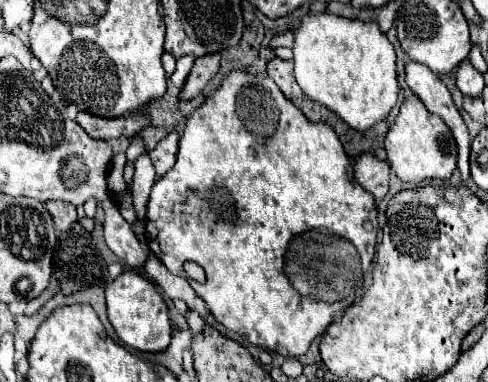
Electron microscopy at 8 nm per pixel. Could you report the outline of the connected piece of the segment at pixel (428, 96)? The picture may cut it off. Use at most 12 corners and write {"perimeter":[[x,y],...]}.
{"perimeter":[[409,62],[405,80],[457,142],[457,168],[469,180],[471,138],[445,84]]}

